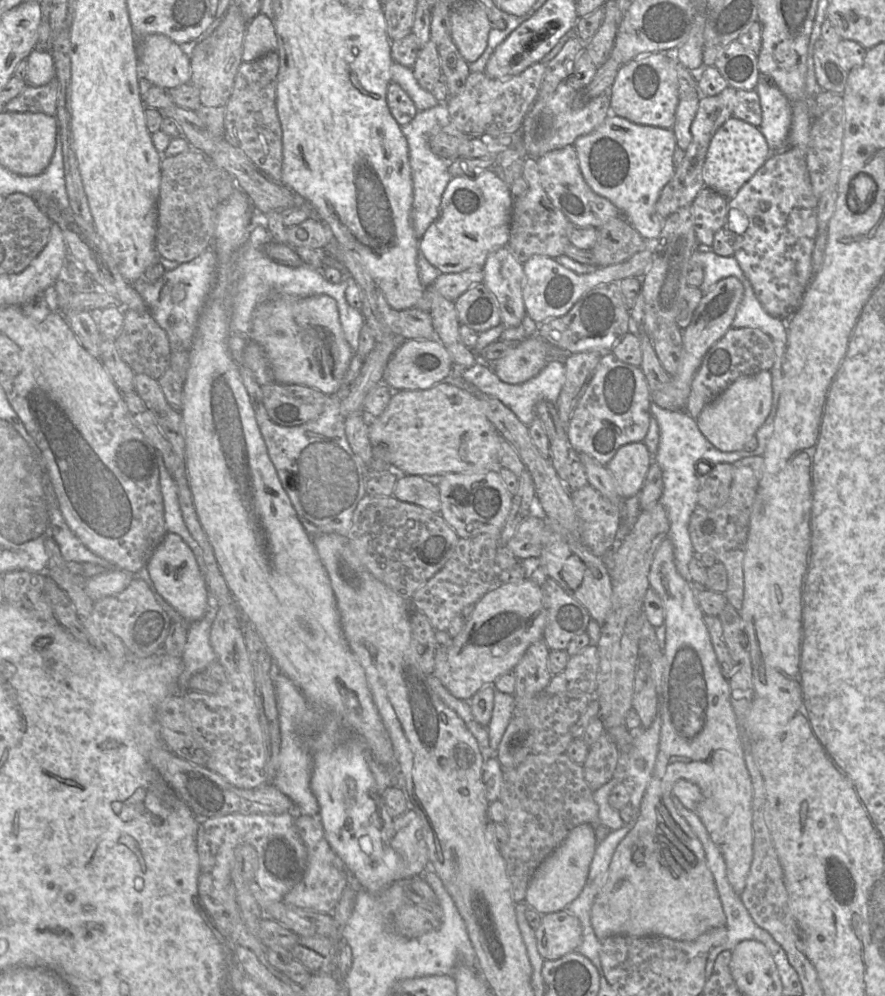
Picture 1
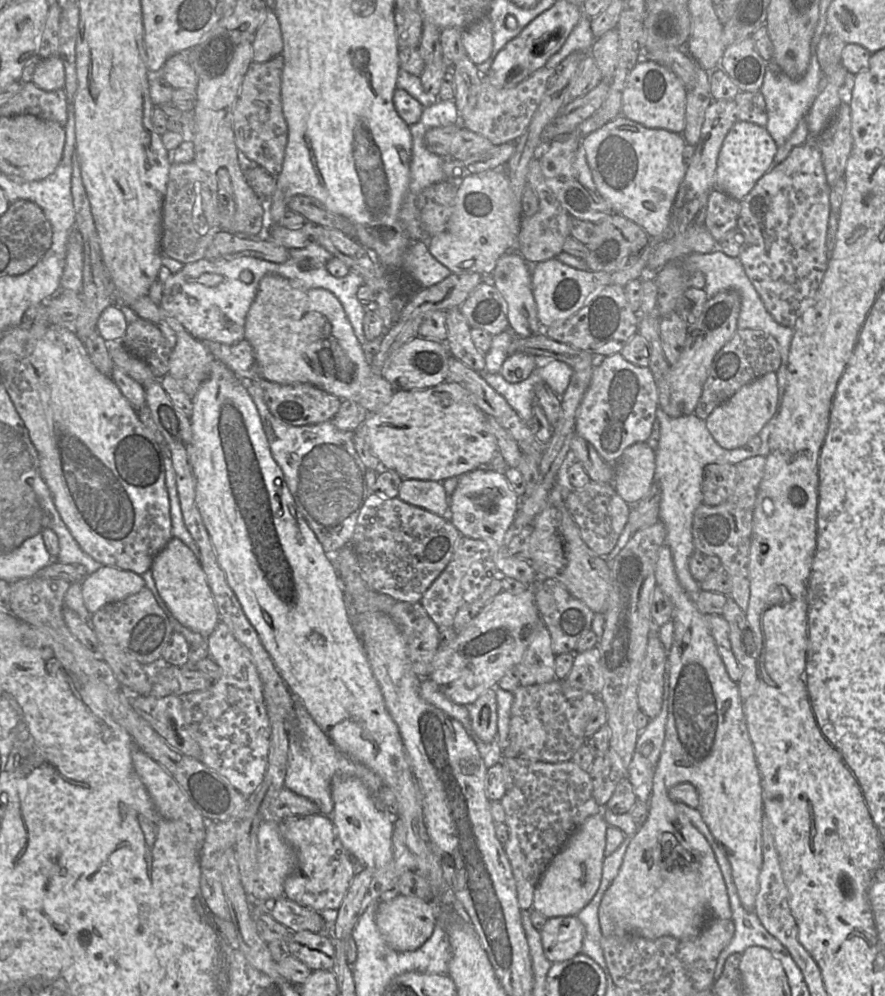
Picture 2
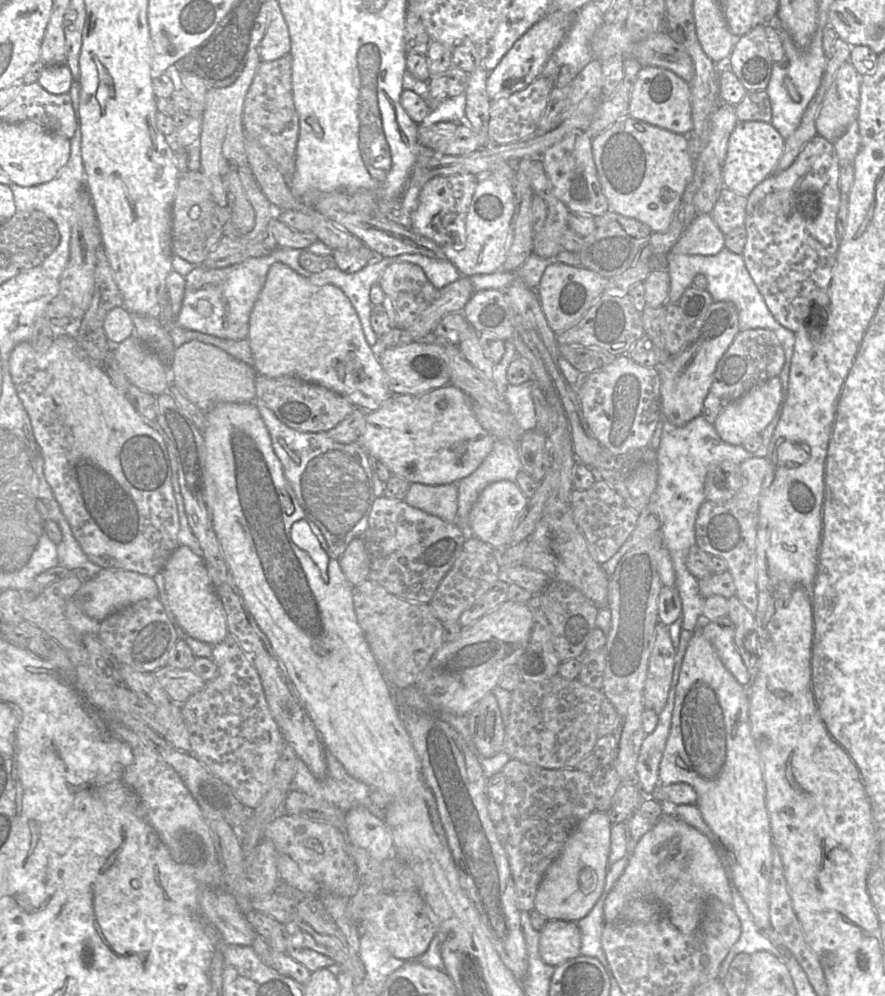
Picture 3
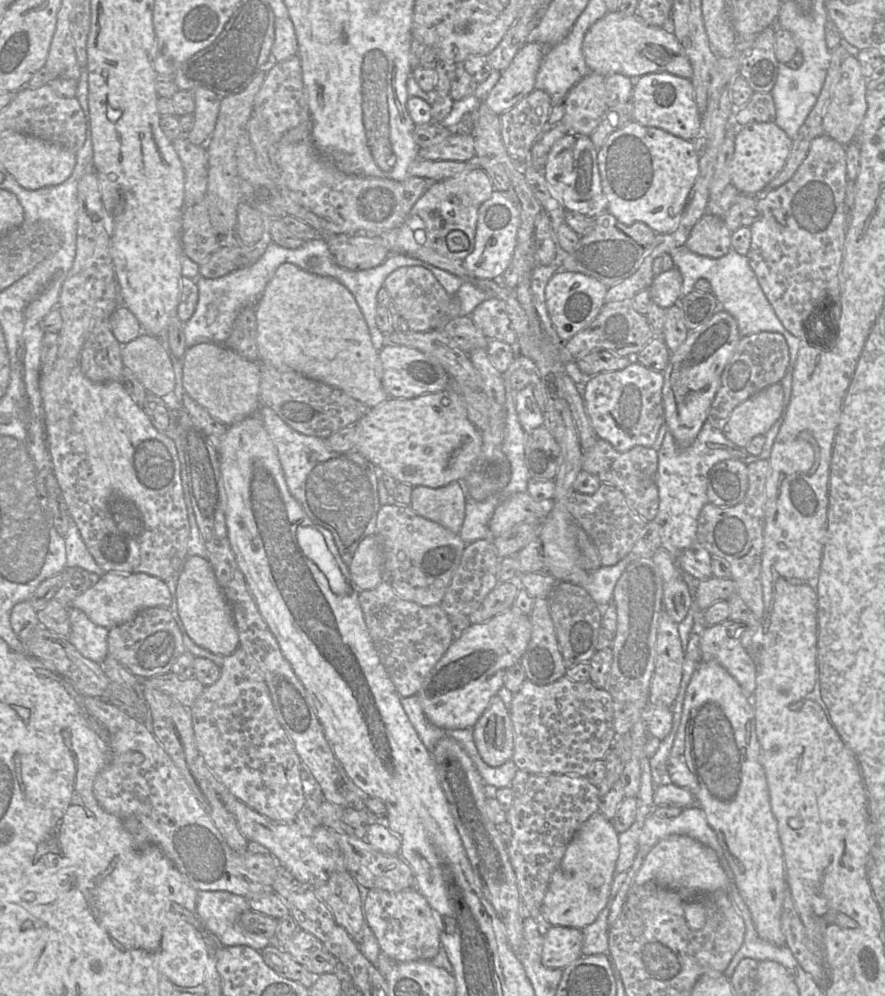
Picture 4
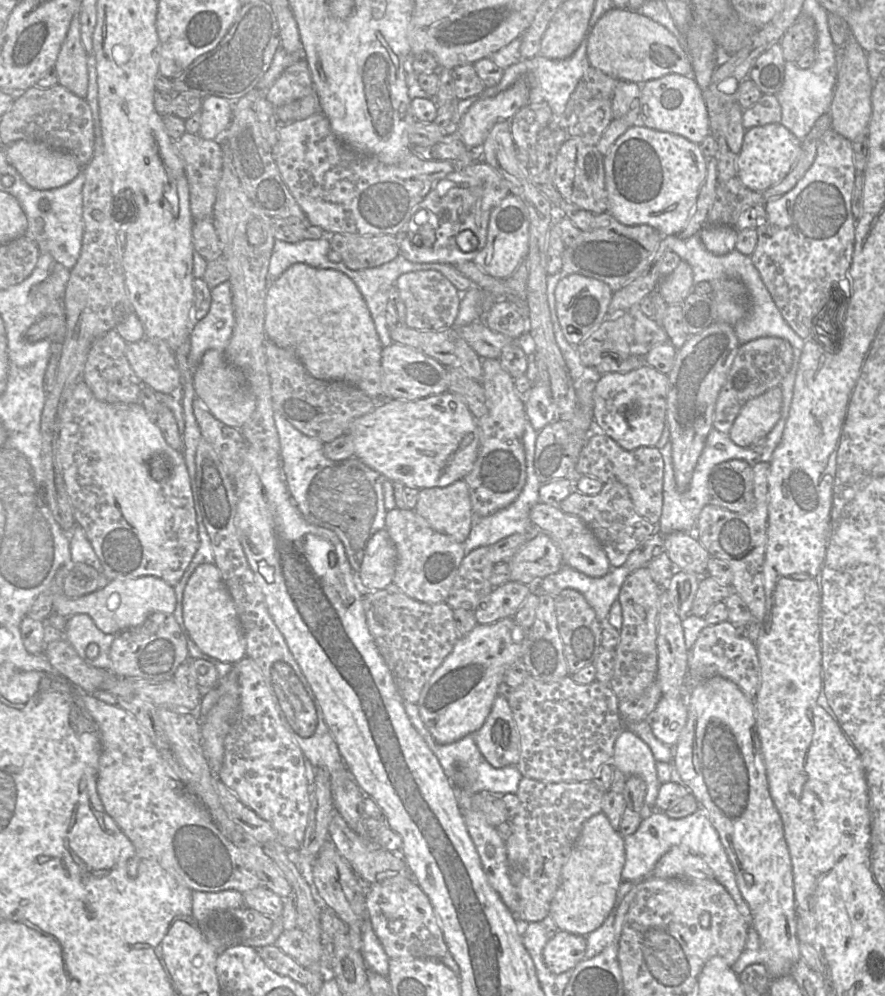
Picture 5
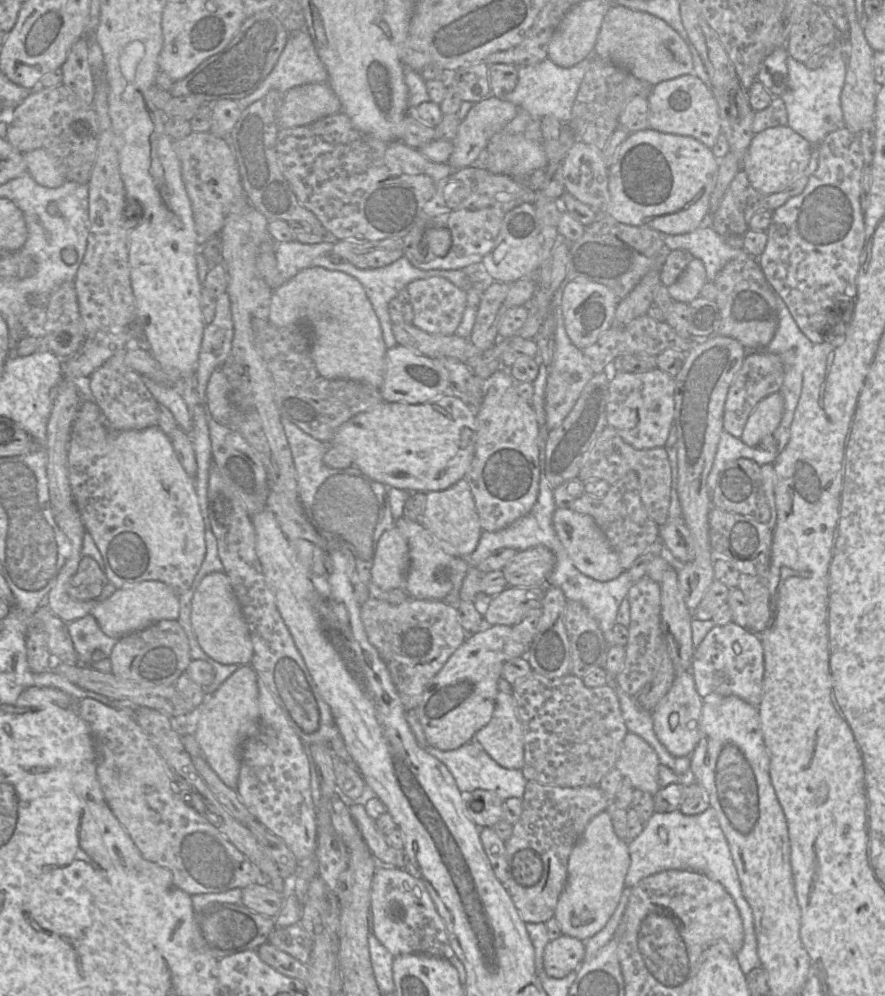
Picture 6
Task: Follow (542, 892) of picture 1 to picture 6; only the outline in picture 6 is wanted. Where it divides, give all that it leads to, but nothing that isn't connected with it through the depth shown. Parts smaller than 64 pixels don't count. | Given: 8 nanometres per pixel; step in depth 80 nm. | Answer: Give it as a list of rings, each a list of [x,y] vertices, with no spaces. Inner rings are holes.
[[[605,810],[593,817],[574,845],[568,859],[567,880],[554,917],[562,934],[586,942],[604,928],[619,902],[630,864],[627,843],[615,833]]]

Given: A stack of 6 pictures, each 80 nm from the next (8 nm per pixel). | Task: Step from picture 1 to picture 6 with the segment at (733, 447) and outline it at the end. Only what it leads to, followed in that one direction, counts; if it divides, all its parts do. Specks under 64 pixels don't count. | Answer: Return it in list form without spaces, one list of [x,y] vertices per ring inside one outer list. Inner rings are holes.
[[[775,392],[761,400],[751,413],[740,439],[750,447],[757,444],[778,428],[784,411],[784,400]]]

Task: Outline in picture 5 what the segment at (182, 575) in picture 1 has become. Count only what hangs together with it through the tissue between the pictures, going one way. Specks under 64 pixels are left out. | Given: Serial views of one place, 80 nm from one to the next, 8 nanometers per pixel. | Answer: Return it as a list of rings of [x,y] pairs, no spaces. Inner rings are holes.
[[[203,563],[194,570],[186,584],[182,605],[184,625],[202,652],[233,664],[247,656],[246,640],[235,603],[214,564]]]

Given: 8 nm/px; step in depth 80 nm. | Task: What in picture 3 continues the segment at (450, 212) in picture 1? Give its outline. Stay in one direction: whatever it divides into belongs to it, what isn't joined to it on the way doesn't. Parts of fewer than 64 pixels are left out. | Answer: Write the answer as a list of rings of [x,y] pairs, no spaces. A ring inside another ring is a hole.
[[[489,174],[478,176],[475,191],[466,216],[466,244],[461,250],[449,246],[441,247],[445,258],[463,276],[492,274],[500,270],[507,258],[514,215],[514,199],[511,186],[496,182]]]

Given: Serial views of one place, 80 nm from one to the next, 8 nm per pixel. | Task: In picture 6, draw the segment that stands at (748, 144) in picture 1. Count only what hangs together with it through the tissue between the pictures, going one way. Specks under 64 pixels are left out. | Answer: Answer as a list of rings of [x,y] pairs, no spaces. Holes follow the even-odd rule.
[[[788,126],[768,128],[755,134],[742,161],[750,184],[763,194],[778,193],[804,175],[814,146]]]

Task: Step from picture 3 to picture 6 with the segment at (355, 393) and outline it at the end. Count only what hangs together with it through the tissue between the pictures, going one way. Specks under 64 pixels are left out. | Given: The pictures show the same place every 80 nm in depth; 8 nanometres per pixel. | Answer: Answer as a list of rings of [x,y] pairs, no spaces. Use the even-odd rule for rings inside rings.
[[[309,267],[271,295],[268,321],[278,327],[303,323],[311,331],[311,357],[326,379],[347,379],[380,389],[385,375],[385,345],[379,319],[362,284],[351,275]]]

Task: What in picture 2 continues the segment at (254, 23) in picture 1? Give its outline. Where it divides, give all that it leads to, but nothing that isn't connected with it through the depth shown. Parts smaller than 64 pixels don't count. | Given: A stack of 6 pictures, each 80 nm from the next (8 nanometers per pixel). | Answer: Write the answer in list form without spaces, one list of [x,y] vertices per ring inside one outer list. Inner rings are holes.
[[[266,7],[264,19],[258,27],[251,45],[254,62],[266,62],[282,53],[281,29],[274,10]]]

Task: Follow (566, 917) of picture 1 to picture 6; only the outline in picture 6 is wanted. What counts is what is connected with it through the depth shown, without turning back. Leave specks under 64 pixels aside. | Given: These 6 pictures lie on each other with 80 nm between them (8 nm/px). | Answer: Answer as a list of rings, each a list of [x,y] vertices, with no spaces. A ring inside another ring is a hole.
[[[562,934],[549,941],[543,953],[543,965],[546,974],[561,979],[576,971],[584,960],[585,942]]]

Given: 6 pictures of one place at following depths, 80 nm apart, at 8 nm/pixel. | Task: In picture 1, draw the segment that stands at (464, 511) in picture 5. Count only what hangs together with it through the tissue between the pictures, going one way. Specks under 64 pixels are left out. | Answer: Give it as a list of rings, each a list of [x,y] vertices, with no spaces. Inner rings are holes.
[[[419,475],[399,476],[393,497],[419,505],[433,513],[441,511],[440,492],[436,485]]]

